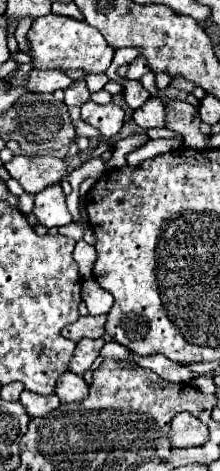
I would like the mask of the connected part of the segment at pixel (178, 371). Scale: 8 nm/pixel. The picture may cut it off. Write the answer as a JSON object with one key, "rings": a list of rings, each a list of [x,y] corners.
{"rings":[[[134,354],[134,360],[142,366],[142,368],[150,368],[152,372],[156,372],[160,378],[164,380],[170,380],[170,382],[190,382],[194,378],[192,370],[188,374],[188,366],[184,368],[184,364],[178,364],[178,362],[172,362],[172,360],[166,360],[166,356],[136,356]]]}

